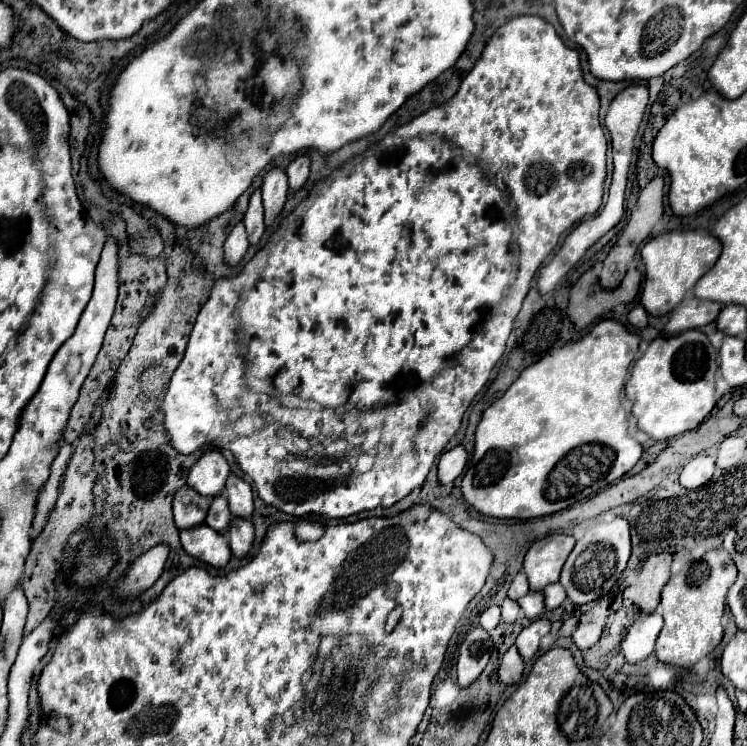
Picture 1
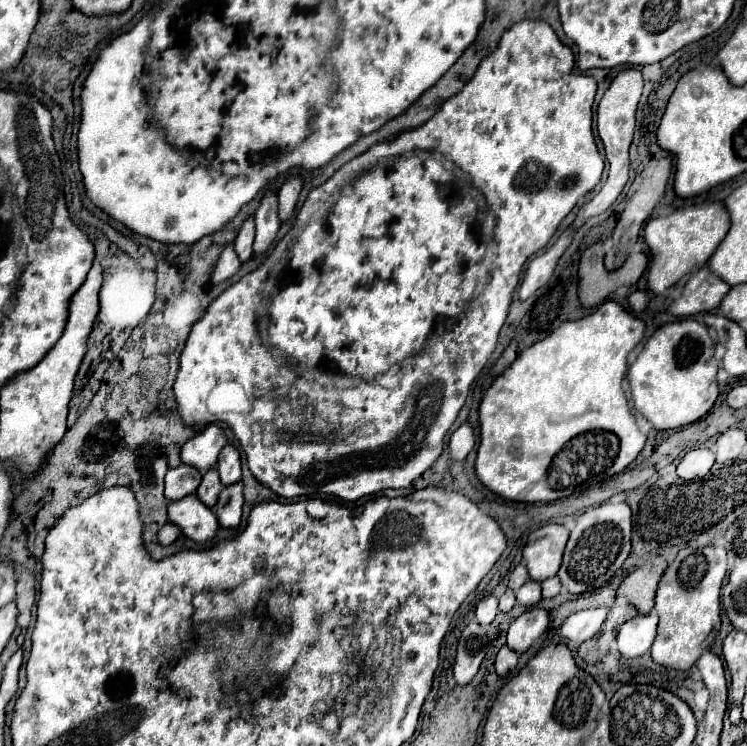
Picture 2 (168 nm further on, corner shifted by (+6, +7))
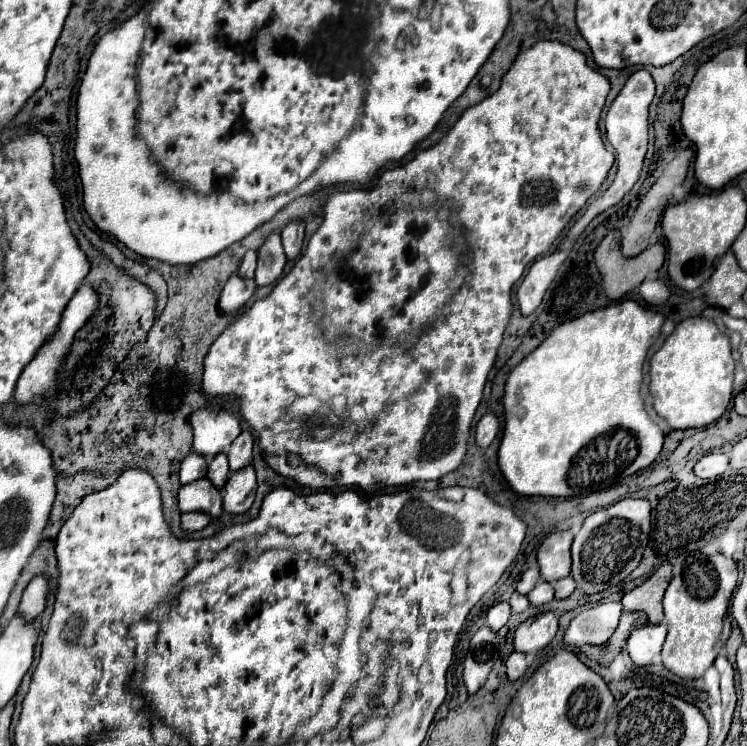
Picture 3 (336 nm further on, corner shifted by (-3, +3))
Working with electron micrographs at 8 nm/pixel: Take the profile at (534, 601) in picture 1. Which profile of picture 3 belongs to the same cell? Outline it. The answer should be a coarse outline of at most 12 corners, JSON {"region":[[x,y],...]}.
{"region":[[540,580],[528,594],[530,604],[542,604],[554,600],[554,586]]}

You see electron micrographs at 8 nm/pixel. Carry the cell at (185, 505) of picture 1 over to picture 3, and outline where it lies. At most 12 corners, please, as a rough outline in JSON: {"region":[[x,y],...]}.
{"region":[[190,452],[182,460],[180,484],[206,476],[208,460]]}

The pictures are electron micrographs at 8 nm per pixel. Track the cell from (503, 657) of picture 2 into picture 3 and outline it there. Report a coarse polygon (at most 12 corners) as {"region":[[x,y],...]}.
{"region":[[512,652],[506,660],[510,680],[518,680],[526,672],[522,652]]}

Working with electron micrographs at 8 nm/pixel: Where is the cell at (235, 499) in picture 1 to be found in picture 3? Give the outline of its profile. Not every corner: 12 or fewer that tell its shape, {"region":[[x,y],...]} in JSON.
{"region":[[242,432],[228,450],[230,470],[252,462],[254,436]]}

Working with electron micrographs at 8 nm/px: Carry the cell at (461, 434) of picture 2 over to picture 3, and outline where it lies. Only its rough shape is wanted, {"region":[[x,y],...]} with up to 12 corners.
{"region":[[488,410],[476,426],[476,444],[488,448],[500,420]]}

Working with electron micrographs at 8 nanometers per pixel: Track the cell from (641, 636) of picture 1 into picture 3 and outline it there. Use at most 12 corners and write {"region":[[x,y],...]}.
{"region":[[646,624],[628,638],[636,666],[648,666],[660,654],[666,624]]}

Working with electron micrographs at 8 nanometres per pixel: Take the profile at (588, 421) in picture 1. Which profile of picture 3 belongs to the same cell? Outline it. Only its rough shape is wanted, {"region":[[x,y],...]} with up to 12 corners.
{"region":[[666,316],[556,326],[508,376],[522,496],[606,490],[664,434],[640,398]]}

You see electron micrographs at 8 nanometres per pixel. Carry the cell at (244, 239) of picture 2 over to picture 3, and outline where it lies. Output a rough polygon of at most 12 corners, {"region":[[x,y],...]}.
{"region":[[256,252],[244,256],[238,274],[242,278],[254,278]]}

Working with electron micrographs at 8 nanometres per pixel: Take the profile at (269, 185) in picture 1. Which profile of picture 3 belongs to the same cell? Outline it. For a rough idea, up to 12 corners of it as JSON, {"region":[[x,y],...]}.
{"region":[[280,234],[258,250],[256,286],[274,284],[286,256]]}

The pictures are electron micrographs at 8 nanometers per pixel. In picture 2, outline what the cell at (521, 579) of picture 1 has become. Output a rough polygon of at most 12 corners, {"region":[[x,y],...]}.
{"region":[[523,564],[509,574],[509,588],[517,590],[529,580]]}

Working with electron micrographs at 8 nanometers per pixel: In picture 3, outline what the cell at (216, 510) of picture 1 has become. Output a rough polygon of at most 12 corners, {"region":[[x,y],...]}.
{"region":[[216,454],[208,466],[208,478],[222,488],[230,468],[226,454]]}

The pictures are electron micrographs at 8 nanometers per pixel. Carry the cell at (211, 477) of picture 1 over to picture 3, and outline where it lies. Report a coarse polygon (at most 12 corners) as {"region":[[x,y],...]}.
{"region":[[226,408],[190,416],[194,452],[206,458],[228,450],[242,432]]}

